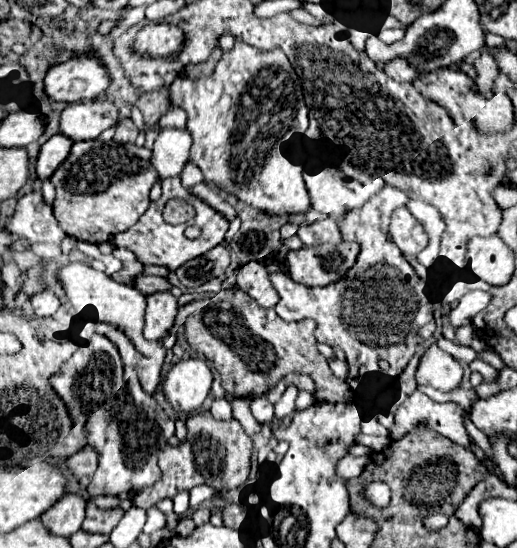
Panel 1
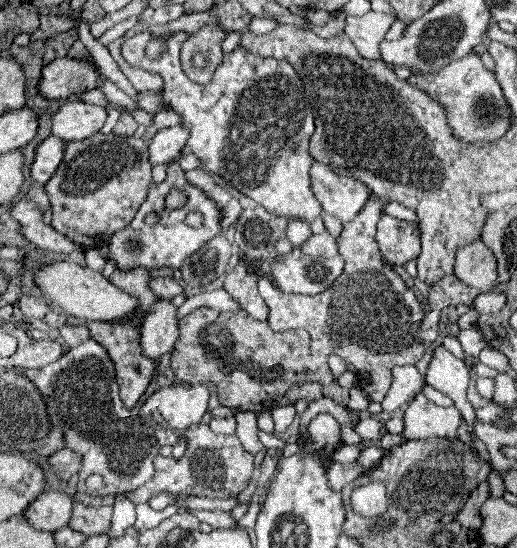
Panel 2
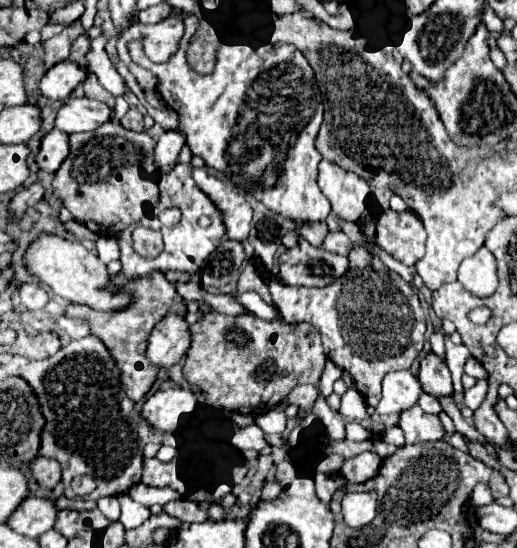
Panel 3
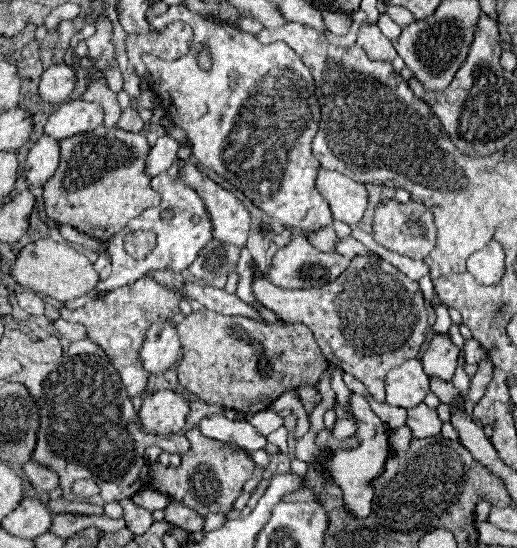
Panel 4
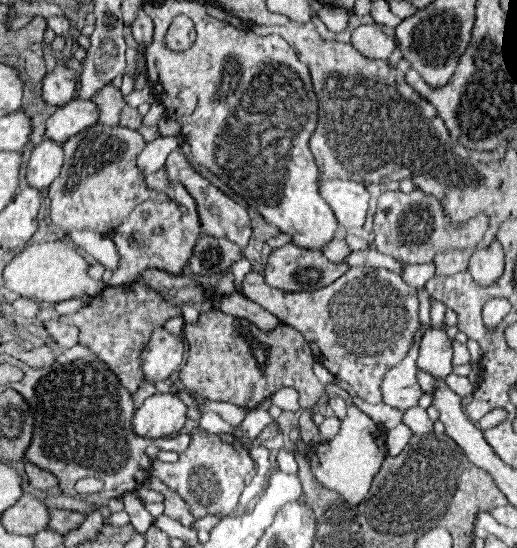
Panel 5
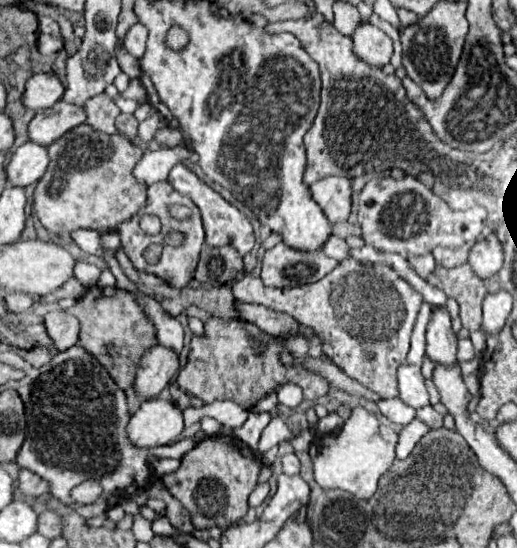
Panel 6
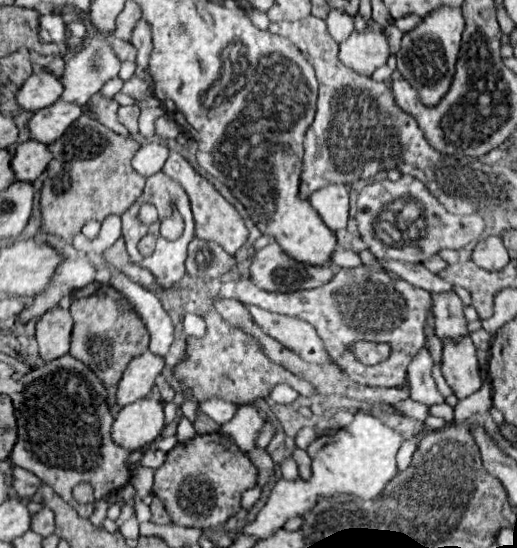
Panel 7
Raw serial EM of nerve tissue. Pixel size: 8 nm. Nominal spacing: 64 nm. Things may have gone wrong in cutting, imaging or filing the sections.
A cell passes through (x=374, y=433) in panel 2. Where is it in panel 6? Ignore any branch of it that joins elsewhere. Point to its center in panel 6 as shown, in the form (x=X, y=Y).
(x=331, y=424)

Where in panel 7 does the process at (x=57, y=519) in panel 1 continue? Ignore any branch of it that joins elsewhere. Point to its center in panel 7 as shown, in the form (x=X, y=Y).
(x=12, y=519)

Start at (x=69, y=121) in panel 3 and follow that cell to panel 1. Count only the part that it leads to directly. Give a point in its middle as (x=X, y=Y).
(x=83, y=121)

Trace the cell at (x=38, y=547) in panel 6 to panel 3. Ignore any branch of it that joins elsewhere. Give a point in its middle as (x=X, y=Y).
(x=52, y=543)

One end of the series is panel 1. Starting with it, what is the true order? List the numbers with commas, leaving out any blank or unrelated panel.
1, 2, 3, 4, 5, 6, 7

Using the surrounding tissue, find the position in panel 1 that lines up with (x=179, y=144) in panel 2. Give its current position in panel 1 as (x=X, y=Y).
(x=178, y=155)

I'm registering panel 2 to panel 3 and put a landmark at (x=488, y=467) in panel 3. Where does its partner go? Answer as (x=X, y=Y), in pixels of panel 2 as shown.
(x=498, y=463)

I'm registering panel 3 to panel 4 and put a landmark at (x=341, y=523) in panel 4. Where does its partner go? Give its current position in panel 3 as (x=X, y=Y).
(x=342, y=528)

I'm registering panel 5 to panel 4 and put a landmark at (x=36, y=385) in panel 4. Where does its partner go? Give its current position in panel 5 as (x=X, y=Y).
(x=34, y=389)

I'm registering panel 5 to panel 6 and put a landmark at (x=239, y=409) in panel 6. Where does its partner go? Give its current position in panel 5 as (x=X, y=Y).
(x=237, y=407)

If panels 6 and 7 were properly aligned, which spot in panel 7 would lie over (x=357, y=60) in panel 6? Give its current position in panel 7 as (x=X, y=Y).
(x=351, y=65)

